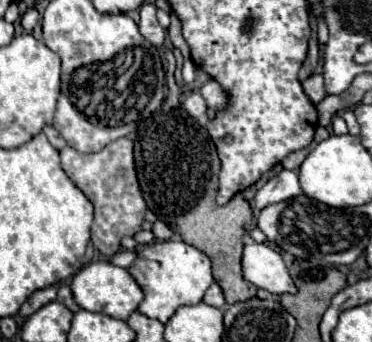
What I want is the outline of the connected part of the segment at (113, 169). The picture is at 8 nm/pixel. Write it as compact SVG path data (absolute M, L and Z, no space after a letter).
M118 138L106 148L94 154L82 154L66 146L60 150L62 168L72 178L72 182L88 196L94 204L94 222L92 222L92 244L104 256L112 258L120 250L120 240L124 236L134 236L142 230L146 200L140 190L136 164L134 164L134 142L130 138Z

